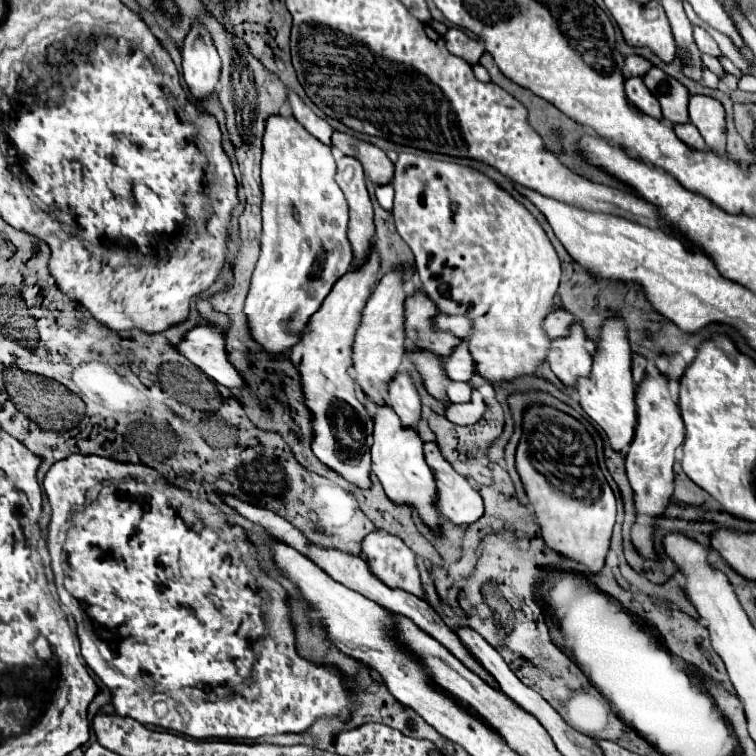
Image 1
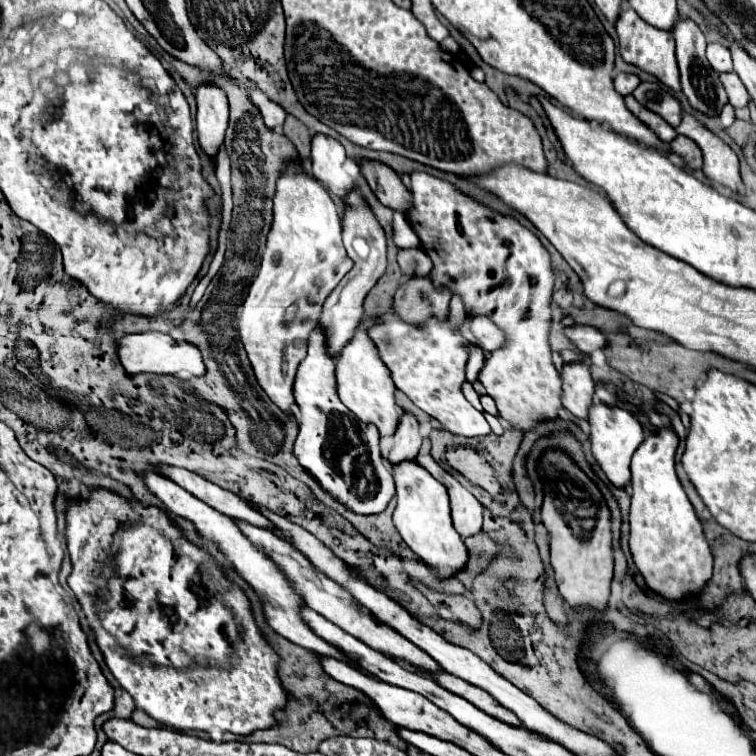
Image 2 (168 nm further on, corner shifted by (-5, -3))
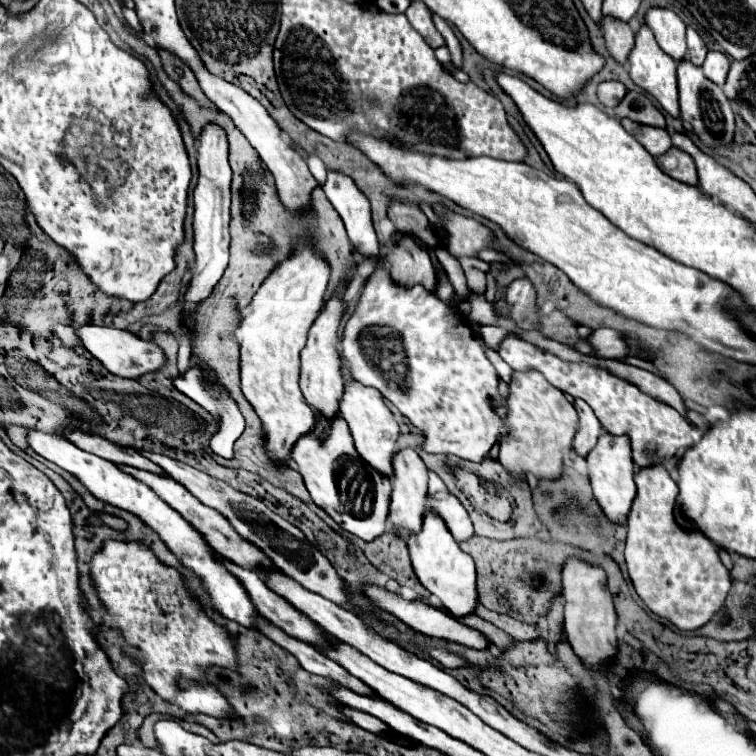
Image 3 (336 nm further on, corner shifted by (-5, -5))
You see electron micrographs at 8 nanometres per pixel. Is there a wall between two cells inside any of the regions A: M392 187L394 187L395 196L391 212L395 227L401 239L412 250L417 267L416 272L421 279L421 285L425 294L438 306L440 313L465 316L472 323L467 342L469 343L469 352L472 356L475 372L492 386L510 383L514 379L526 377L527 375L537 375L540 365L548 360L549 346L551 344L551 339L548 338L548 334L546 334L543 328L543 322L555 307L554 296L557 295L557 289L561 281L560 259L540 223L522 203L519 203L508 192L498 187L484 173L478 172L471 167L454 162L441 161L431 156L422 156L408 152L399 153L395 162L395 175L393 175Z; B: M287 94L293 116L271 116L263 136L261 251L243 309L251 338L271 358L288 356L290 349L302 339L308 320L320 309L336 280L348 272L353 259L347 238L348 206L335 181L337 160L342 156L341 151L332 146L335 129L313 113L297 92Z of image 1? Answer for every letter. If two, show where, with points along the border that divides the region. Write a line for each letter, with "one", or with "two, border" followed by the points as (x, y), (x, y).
A: one
B: two, border (292, 116), (313, 136), (331, 146)

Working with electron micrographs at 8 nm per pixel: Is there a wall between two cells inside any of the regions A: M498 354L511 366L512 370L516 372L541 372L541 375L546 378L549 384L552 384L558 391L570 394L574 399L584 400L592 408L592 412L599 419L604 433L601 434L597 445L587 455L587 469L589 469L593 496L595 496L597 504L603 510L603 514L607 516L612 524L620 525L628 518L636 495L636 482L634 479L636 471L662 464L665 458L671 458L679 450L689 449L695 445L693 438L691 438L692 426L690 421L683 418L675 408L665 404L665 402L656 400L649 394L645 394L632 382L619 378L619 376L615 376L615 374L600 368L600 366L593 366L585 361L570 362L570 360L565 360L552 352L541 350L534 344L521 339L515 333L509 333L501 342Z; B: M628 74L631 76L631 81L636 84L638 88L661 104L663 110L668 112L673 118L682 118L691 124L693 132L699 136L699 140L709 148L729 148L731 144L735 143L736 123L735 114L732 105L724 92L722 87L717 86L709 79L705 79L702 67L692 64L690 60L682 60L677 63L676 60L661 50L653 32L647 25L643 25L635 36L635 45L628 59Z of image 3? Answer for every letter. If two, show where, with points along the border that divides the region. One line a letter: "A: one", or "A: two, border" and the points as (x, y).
A: two, border (604, 433), (607, 432), (617, 436), (624, 435), (627, 438), (630, 457), (635, 471)
B: two, border (678, 63), (676, 66), (676, 78), (680, 117)

